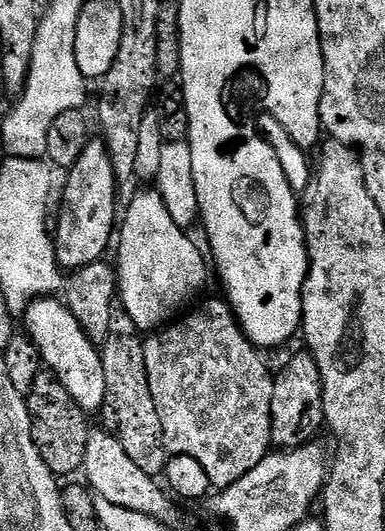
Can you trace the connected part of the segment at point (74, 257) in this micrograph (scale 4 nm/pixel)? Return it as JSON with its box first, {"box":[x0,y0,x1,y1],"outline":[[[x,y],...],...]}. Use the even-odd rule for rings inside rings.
{"box":[52,140,116,272],"outline":[[[100,140],[100,150],[85,147],[83,154],[79,156],[79,159],[76,160],[74,166],[68,170],[65,176],[67,176],[66,191],[62,194],[62,211],[58,214],[58,231],[55,229],[52,237],[54,240],[54,255],[59,267],[63,271],[73,272],[93,262],[103,261],[105,254],[102,253],[109,246],[111,249],[112,239],[116,234],[116,214],[114,218],[114,187],[116,187],[116,179],[112,168],[112,160],[106,151],[105,142]],[[102,166],[106,166],[106,180],[104,182],[100,178]]]}

